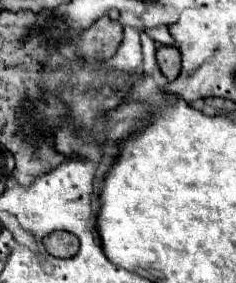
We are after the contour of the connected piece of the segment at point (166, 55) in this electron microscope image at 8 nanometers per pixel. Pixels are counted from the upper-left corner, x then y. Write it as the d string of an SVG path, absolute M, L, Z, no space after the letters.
M160 46L156 56L158 56L158 66L160 66L162 74L168 78L168 82L176 80L180 74L180 68L182 68L180 52L174 46Z

